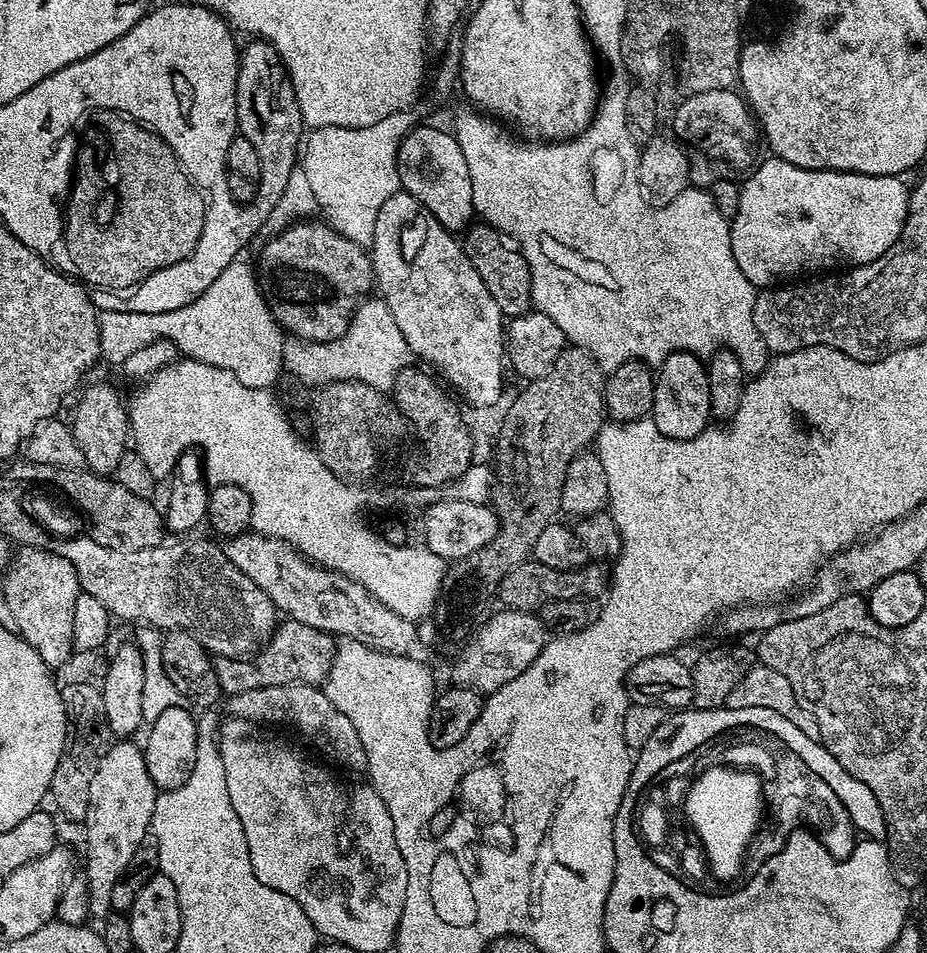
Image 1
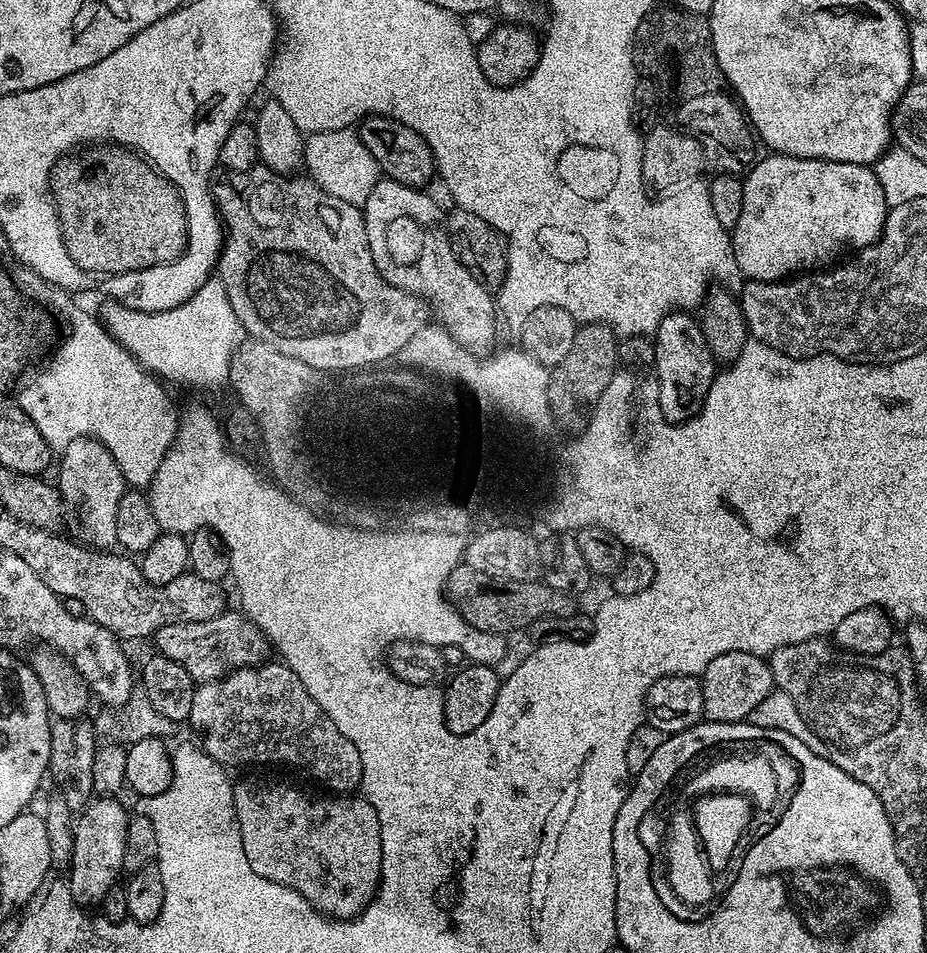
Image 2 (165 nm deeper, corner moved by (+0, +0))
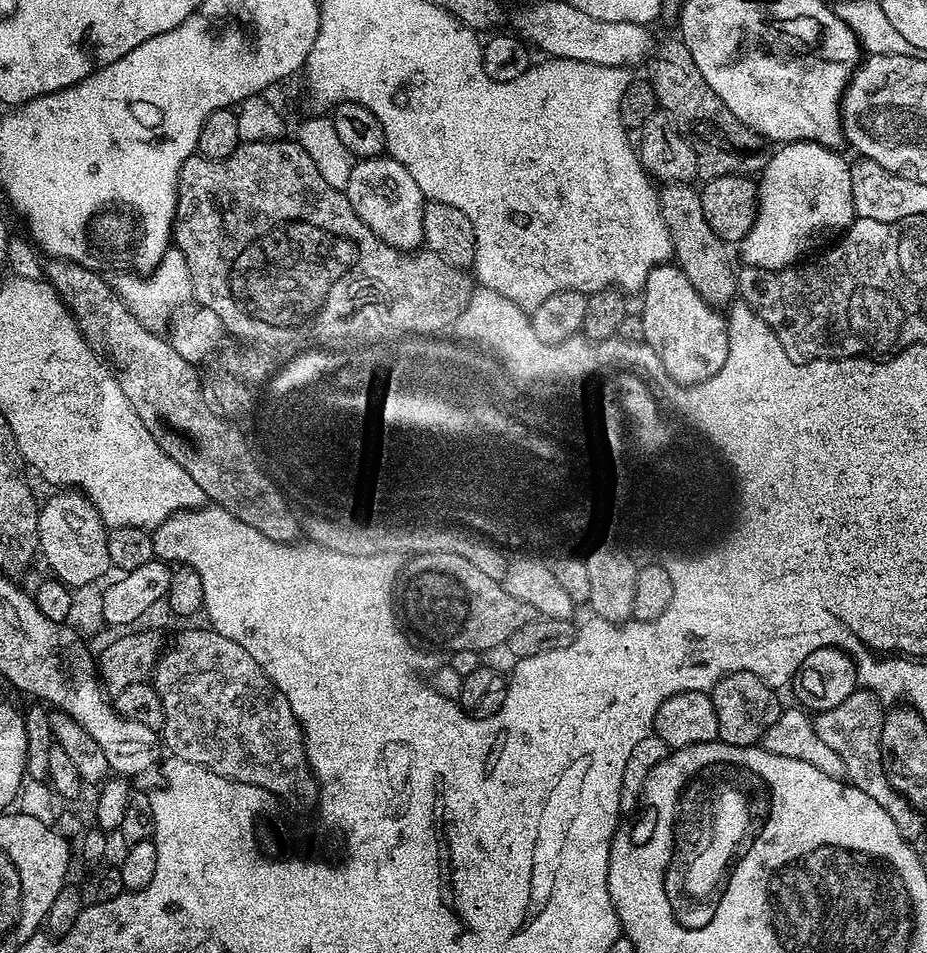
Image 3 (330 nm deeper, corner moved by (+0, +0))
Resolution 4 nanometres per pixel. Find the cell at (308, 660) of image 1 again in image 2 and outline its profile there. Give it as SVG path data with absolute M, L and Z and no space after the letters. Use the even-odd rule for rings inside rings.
M225 610L202 622L167 624L154 633L155 640L155 651L178 662L178 666L182 666L186 674L190 674L196 682L219 680L221 676L233 672L236 668L254 668L257 664L265 663L270 656L268 639L239 610Z

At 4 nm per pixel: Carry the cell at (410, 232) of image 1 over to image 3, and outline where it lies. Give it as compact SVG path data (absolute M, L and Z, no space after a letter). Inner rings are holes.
M381 154L357 159L350 170L346 195L350 206L354 206L354 214L358 214L384 244L394 246L400 252L415 252L424 244L424 195L418 190L418 182L410 178L410 170L391 156Z

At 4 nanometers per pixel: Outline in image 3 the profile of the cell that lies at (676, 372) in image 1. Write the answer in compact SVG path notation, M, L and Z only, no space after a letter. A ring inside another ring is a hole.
M672 262L659 264L657 268L648 272L642 289L643 296L644 308L641 307L638 313L642 318L645 330L644 343L652 347L654 354L658 354L666 374L672 381L680 385L690 385L701 384L714 378L714 374L718 374L718 370L722 370L728 353L727 319L704 301L702 294L698 294L698 290L694 290L694 286L690 286L690 278L686 278L682 269Z

